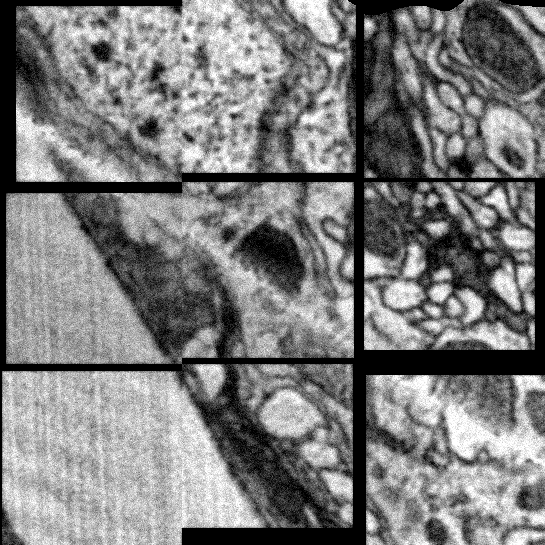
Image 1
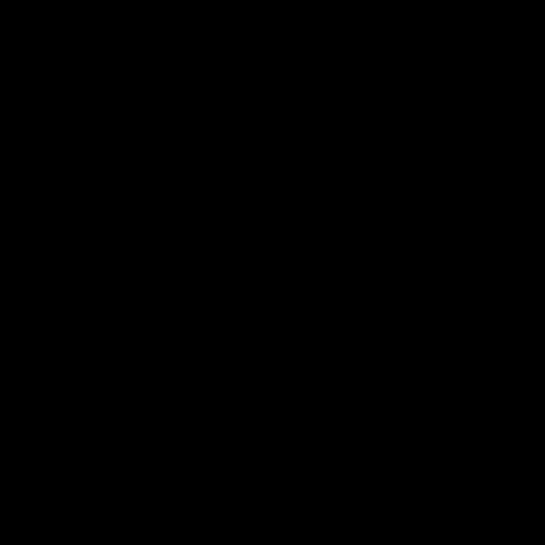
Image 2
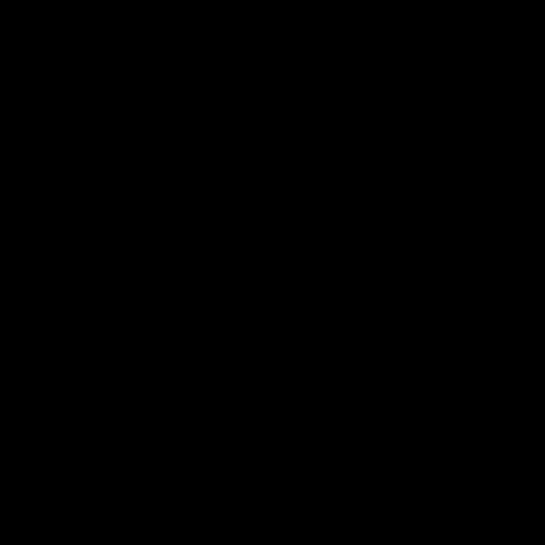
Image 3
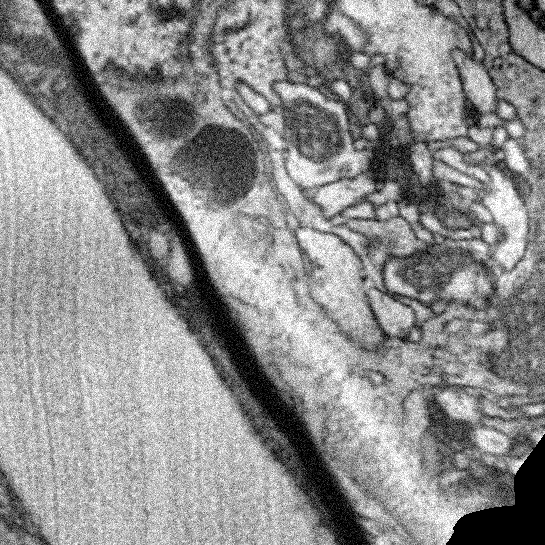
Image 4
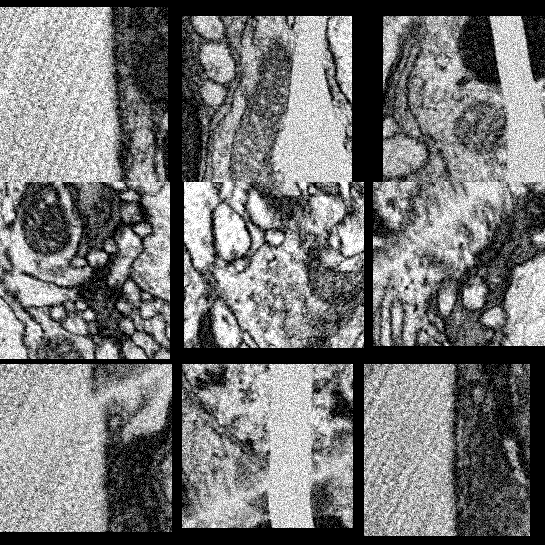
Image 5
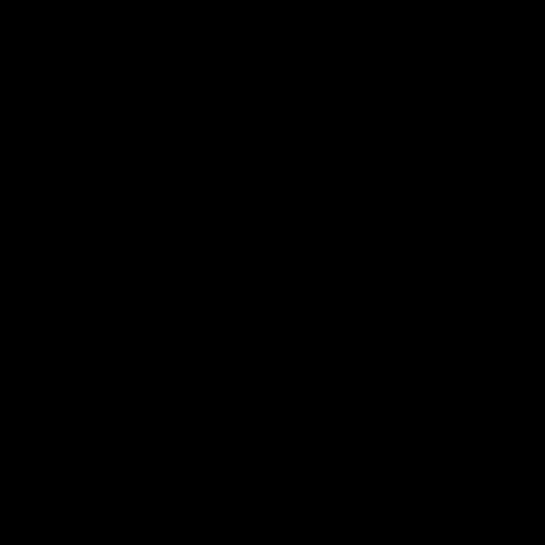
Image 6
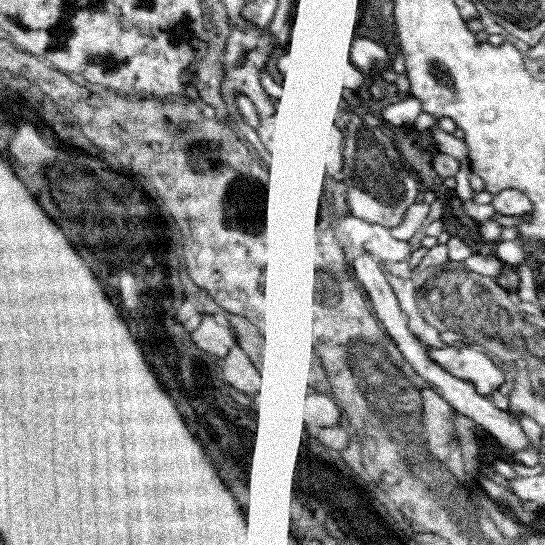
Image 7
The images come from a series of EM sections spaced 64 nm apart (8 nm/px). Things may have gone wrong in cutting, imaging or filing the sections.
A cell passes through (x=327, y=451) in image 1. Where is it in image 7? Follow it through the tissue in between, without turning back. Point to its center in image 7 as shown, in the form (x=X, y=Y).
(x=237, y=370)

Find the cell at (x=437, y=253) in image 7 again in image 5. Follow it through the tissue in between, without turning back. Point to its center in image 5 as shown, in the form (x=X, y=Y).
(x=73, y=323)

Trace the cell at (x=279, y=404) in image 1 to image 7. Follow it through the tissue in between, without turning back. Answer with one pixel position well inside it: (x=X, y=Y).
(x=209, y=338)

